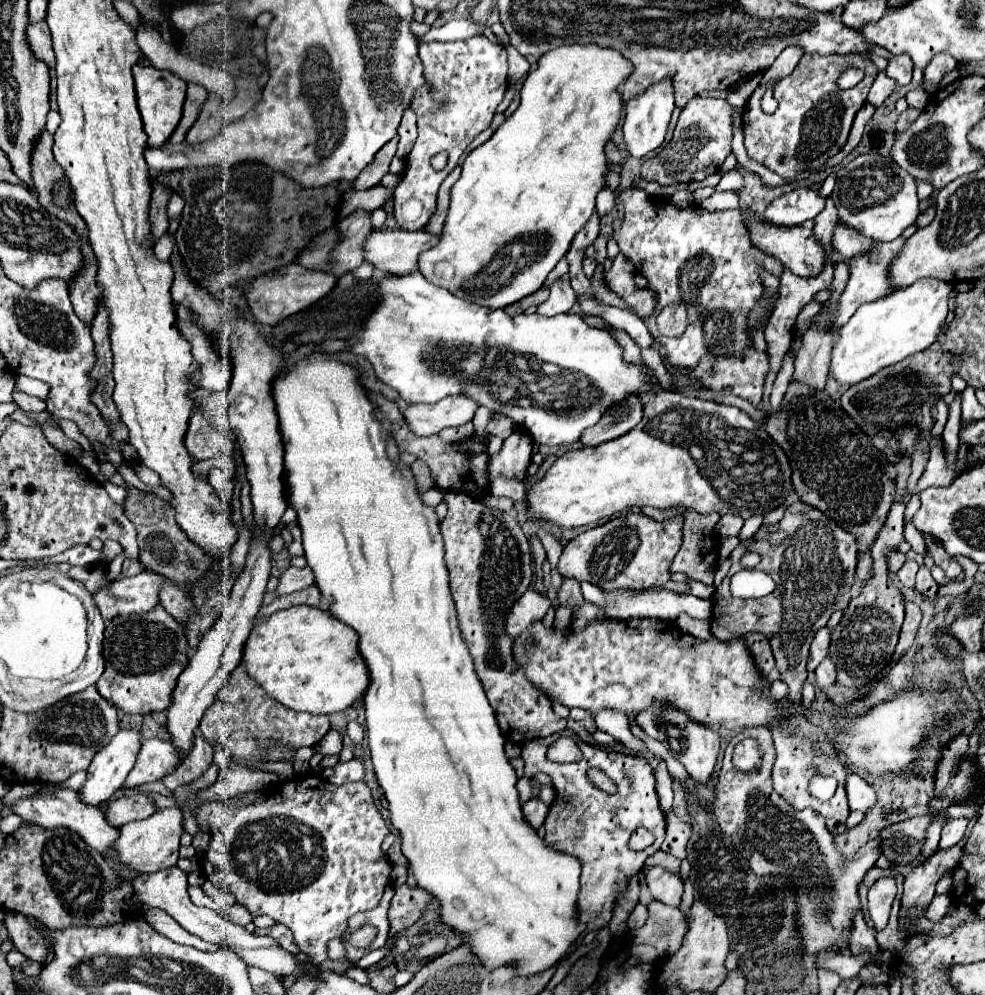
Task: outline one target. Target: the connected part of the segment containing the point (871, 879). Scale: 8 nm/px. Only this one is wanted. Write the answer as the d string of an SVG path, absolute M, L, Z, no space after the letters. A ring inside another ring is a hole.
M877 866L871 867L867 873L865 873L865 877L863 877L863 881L859 883L859 899L861 899L861 911L863 911L863 915L865 915L865 919L867 919L867 925L869 927L873 927L873 923L871 923L871 919L869 919L869 911L867 911L867 889L879 879L879 877L884 876L885 869L881 869Z

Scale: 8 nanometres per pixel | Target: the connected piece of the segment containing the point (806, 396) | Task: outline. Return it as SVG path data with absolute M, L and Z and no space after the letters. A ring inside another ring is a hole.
M795 381L789 383L789 389L783 399L783 409L767 417L765 429L789 457L793 469L791 481L799 499L821 509L827 517L837 521L845 531L853 533L857 537L859 551L869 549L877 537L877 531L887 519L895 495L895 479L885 473L887 465L885 455L869 441L869 437L859 429L859 425L847 413L843 413L843 409L837 407L837 403L831 397L827 397L827 393L817 393Z

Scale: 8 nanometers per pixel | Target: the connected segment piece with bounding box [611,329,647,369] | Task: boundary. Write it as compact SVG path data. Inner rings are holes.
M611 329L611 335L615 335L615 341L619 341L619 345L623 345L623 349L625 349L625 361L627 363L643 365L643 369L647 369L647 365L641 359L641 347L623 329Z

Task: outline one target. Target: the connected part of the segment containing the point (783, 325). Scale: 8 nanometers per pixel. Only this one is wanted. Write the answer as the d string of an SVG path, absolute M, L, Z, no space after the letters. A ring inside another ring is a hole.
M829 263L825 267L825 271L817 277L797 277L795 273L791 271L783 271L781 275L781 287L779 287L779 301L773 309L773 315L765 327L765 341L767 341L767 355L769 355L769 373L765 377L765 389L763 389L762 402L765 407L769 403L771 391L773 388L773 381L775 381L775 375L781 367L781 361L783 361L783 355L785 351L789 349L791 341L793 341L793 327L795 327L795 319L799 315L799 311L815 297L815 293L819 293L821 289L829 287L833 281L833 263Z

